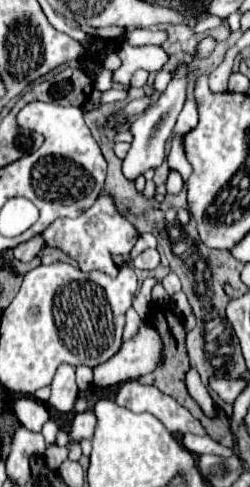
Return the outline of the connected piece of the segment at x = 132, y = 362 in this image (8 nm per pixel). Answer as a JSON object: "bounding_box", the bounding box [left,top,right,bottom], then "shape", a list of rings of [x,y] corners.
{"bounding_box":[93,321,161,387],"shape":[[[143,321],[139,333],[131,341],[123,343],[111,359],[93,367],[93,383],[97,387],[111,387],[119,385],[125,379],[151,373],[157,367],[161,349],[161,337],[149,321]]]}

